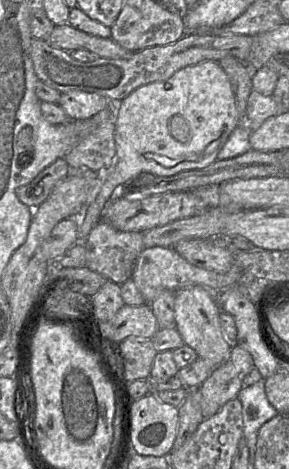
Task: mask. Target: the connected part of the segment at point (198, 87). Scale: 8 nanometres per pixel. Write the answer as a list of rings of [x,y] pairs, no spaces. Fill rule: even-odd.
[[[208,60],[178,70],[168,79],[142,85],[116,105],[115,146],[112,168],[102,173],[102,181],[78,217],[78,242],[85,243],[91,229],[101,220],[105,204],[119,195],[123,184],[141,173],[170,177],[183,171],[206,168],[217,161],[217,155],[239,125],[235,95],[219,61]]]

